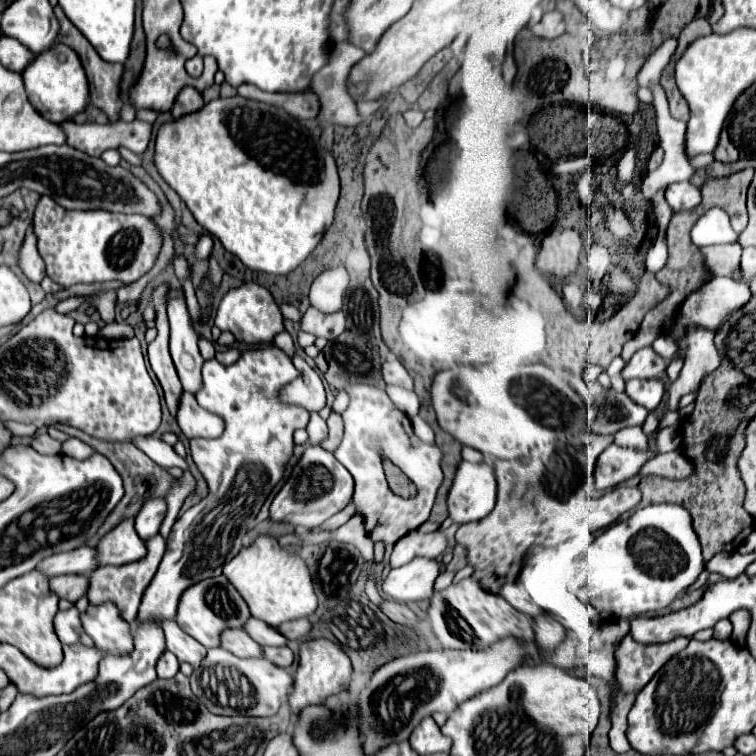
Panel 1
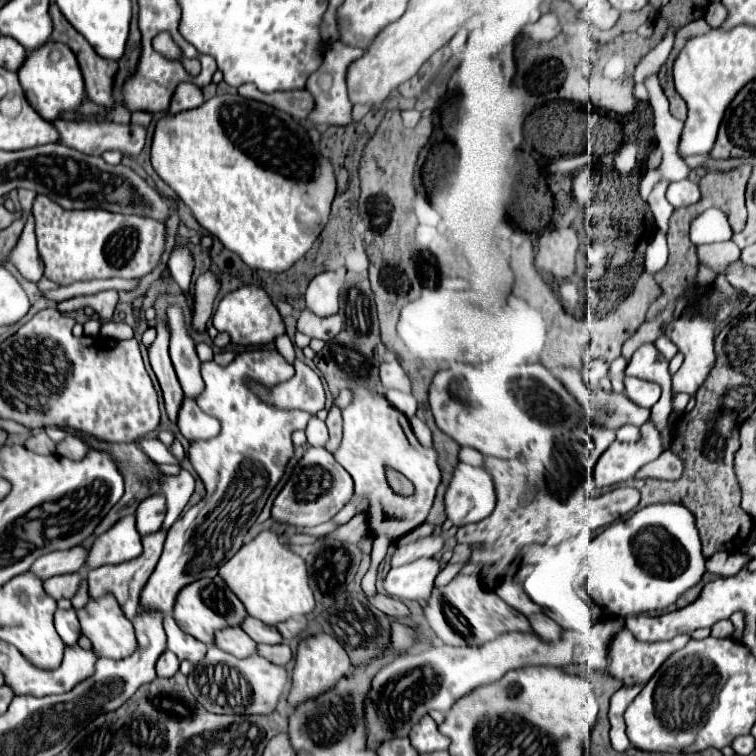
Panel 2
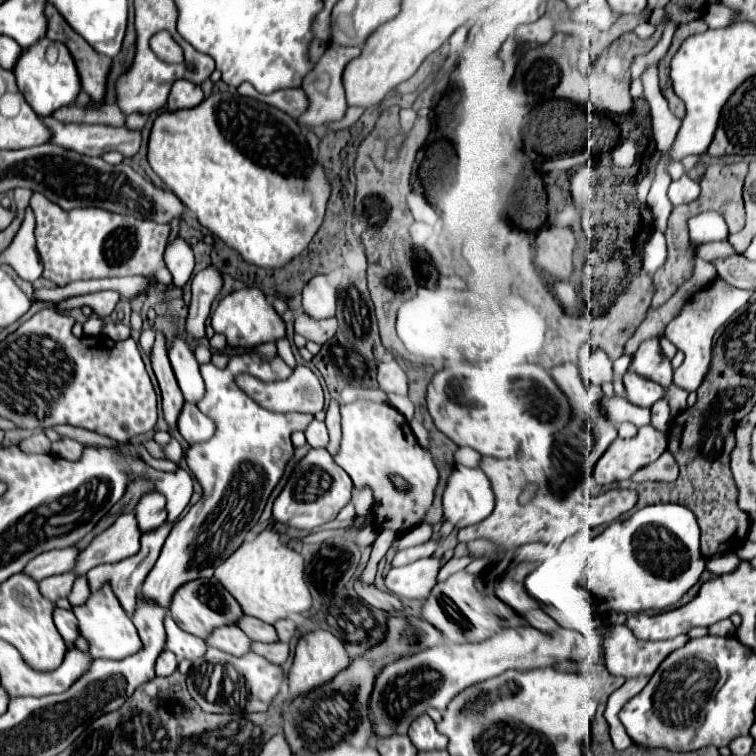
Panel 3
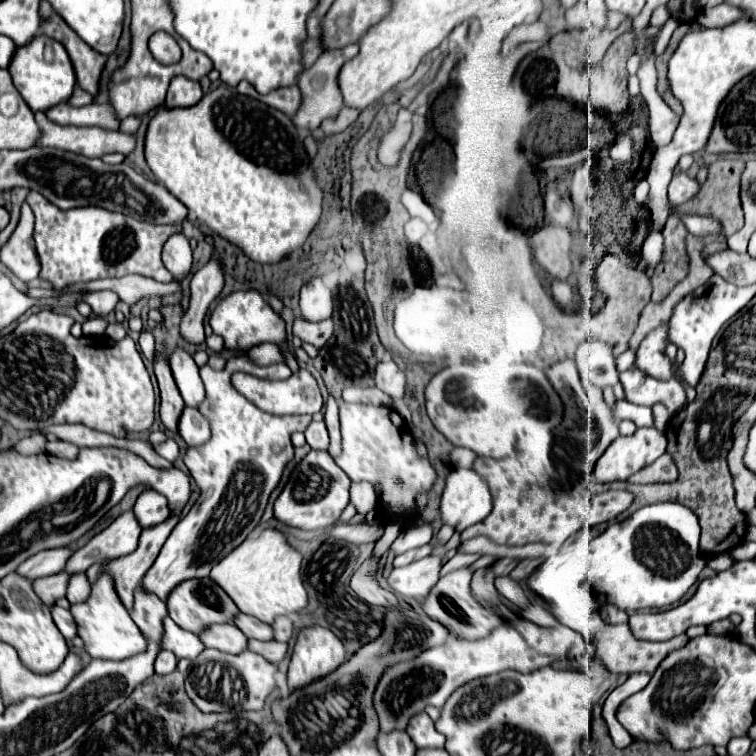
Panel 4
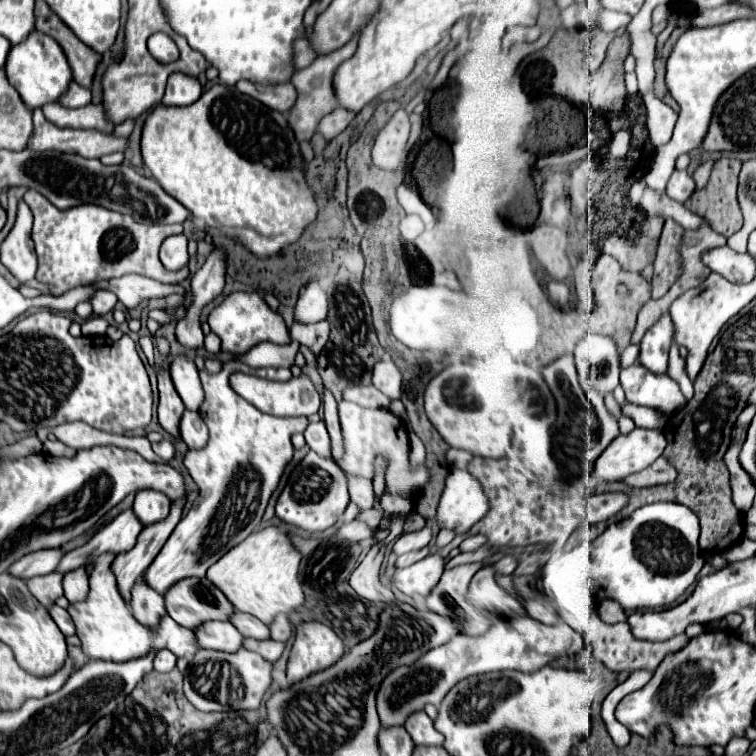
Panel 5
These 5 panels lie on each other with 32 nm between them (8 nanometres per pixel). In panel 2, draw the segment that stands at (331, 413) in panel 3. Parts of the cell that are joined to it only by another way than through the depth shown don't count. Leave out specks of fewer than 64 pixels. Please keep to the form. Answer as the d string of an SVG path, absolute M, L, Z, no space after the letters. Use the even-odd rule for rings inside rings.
M334 404L328 410L326 426L328 426L328 432L330 432L330 440L326 444L326 450L334 454L336 448L340 446L340 440L342 440L342 416L340 416L340 410Z

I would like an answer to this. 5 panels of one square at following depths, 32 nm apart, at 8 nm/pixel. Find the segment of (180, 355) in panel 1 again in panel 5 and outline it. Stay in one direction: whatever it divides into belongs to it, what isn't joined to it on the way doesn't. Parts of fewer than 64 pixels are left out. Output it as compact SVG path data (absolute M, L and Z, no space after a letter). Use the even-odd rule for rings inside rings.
M178 356L170 366L170 378L186 410L198 410L204 400L204 390L198 378L196 364L190 362L186 356Z

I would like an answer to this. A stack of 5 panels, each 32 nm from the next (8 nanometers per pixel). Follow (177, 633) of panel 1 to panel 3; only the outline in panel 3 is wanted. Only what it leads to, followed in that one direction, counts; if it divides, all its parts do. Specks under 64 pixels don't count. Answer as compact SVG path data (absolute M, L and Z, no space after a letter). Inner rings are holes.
M170 616L164 618L164 626L166 626L166 650L174 652L178 656L178 660L188 658L188 660L198 660L200 656L204 656L206 652L206 642L184 632Z

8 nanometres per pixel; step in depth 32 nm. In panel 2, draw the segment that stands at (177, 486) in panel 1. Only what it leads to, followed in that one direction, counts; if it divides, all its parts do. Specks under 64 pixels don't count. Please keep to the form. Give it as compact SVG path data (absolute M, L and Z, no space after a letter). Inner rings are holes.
M180 470L180 474L176 476L164 474L161 483L162 493L166 498L166 516L161 529L168 532L194 492L194 478L188 470Z

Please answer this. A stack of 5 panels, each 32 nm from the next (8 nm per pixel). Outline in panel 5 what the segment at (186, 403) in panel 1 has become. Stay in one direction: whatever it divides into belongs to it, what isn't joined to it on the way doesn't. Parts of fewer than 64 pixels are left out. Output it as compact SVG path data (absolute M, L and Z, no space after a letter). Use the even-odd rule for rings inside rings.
M184 412L180 422L180 434L190 450L200 450L208 442L208 428L198 412Z

